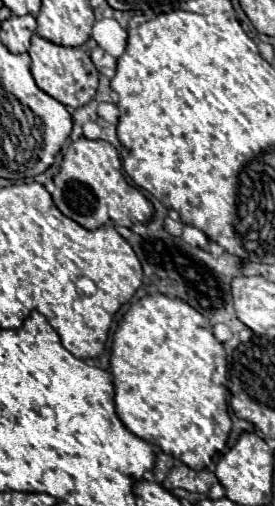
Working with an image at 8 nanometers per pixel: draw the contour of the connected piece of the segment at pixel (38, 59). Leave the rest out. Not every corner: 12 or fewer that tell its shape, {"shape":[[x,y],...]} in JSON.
{"shape":[[38,34],[28,50],[36,86],[78,110],[98,90],[82,48]]}

